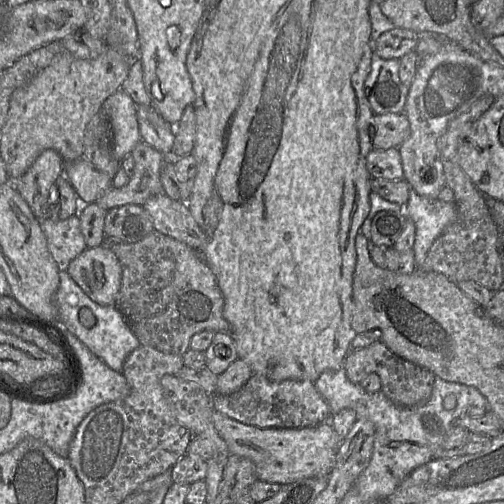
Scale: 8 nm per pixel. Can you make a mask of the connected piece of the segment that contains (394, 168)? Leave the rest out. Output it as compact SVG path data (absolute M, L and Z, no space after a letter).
M398 147L373 149L366 157L366 167L373 179L400 180L404 178Z

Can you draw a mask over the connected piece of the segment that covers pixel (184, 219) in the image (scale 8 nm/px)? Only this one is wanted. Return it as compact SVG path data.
M162 193L149 198L142 206L149 213L156 231L196 250L203 249L206 235L185 202L172 200Z

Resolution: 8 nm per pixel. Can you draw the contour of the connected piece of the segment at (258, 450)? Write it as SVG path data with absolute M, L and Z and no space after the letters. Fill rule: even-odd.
M213 410L212 422L225 440L229 454L252 461L259 480L281 486L300 479L329 475L341 443L330 421L307 428L259 428Z

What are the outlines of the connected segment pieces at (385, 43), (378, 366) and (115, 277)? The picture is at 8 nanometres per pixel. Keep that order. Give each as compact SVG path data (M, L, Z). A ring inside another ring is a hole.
M394 28L384 32L373 42L375 52L383 59L400 59L415 51L419 34L413 30Z
M381 340L365 348L352 349L345 358L344 369L348 379L355 384L361 384L369 374L377 374L381 380L381 391L394 404L403 407L415 407L426 403L436 378L428 369L394 354Z
M87 248L70 262L66 272L92 301L102 306L115 305L122 268L110 248Z

